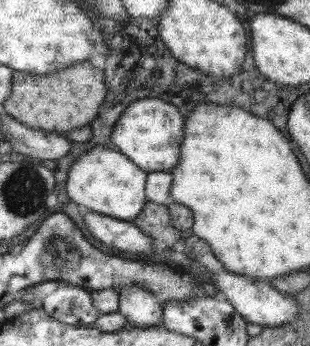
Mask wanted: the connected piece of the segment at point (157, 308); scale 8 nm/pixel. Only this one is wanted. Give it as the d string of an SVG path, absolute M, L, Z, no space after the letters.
M136 284L112 290L118 295L117 313L132 327L144 329L161 325L162 306L151 292Z

